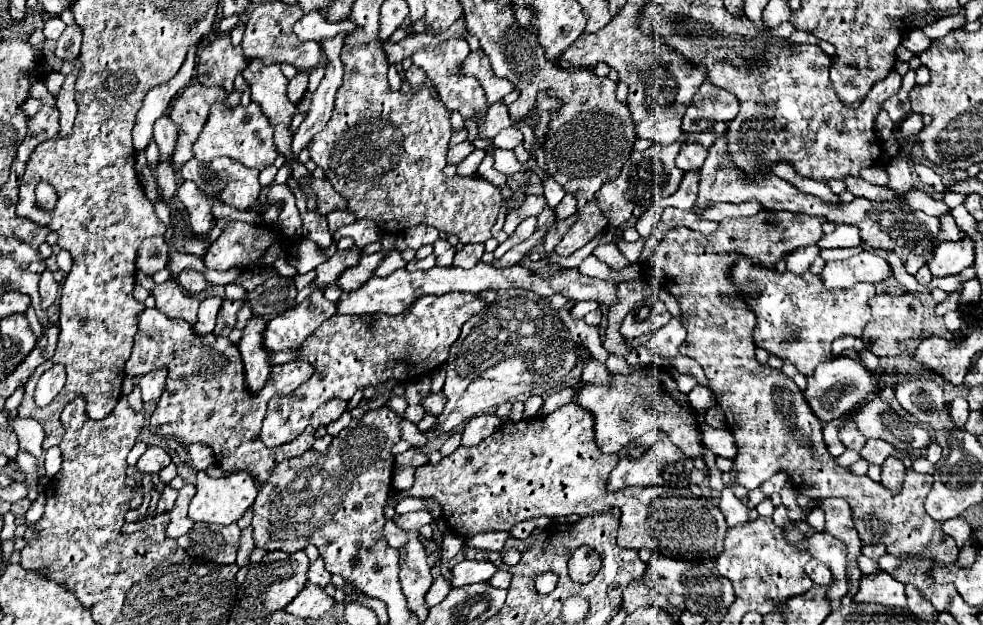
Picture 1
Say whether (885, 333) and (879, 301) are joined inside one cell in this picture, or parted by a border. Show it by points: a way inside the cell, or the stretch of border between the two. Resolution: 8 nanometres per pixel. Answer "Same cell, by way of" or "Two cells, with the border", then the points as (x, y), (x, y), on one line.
Same cell, by way of (879, 319)

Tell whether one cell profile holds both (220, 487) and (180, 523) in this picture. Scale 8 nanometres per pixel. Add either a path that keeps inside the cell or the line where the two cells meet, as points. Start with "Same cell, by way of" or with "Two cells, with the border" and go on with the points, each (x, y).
Two cells, with the border (194, 484), (196, 486), (196, 494), (193, 496), (193, 499), (191, 500), (188, 509), (189, 518), (194, 523)

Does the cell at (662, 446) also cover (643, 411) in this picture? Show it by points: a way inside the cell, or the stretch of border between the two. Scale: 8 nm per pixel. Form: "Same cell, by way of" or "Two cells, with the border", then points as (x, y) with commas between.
Two cells, with the border (617, 454), (623, 446), (642, 436), (645, 432), (659, 429), (667, 433), (667, 436), (675, 443), (675, 446), (678, 446), (687, 458), (693, 459)

